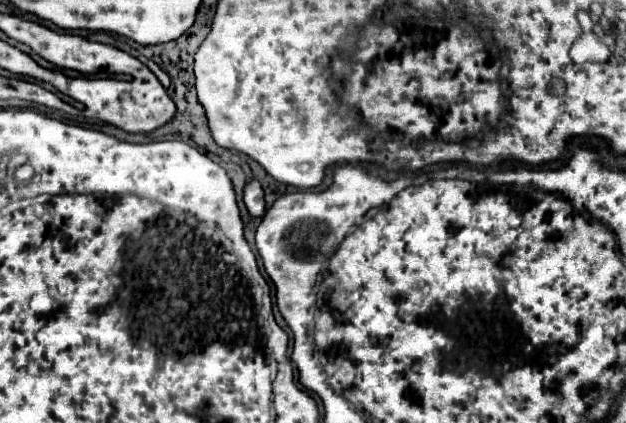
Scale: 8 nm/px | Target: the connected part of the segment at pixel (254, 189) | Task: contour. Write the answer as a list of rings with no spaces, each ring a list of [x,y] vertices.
[[[251,180],[251,182],[245,186],[245,196],[243,196],[243,200],[245,200],[245,206],[247,206],[247,210],[249,210],[249,214],[251,214],[253,218],[265,216],[267,206],[265,206],[265,198],[263,198],[263,188],[261,188],[261,184],[259,184],[257,180]]]

